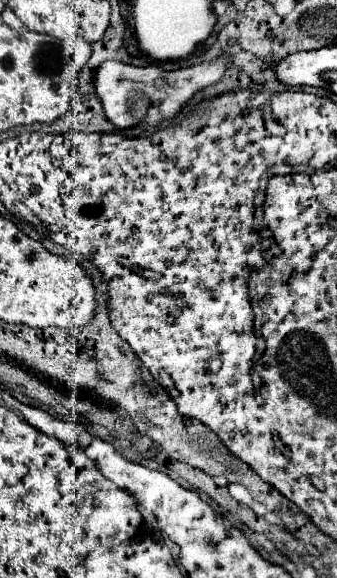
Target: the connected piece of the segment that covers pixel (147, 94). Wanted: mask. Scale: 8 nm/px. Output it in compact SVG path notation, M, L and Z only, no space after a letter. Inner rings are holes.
M106 61L94 73L94 89L102 103L106 119L118 129L150 129L182 113L188 101L198 91L218 83L224 71L226 63L200 63L176 71L164 71L160 67L134 67L122 61Z

